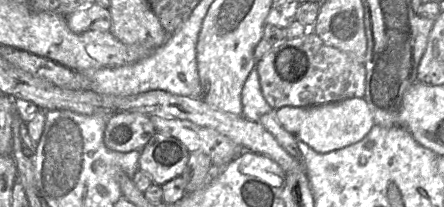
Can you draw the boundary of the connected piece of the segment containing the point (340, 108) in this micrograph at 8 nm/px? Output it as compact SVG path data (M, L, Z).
M350 98L338 102L292 107L275 111L279 124L297 140L301 140L318 153L329 153L361 141L375 125L372 112L364 98Z

